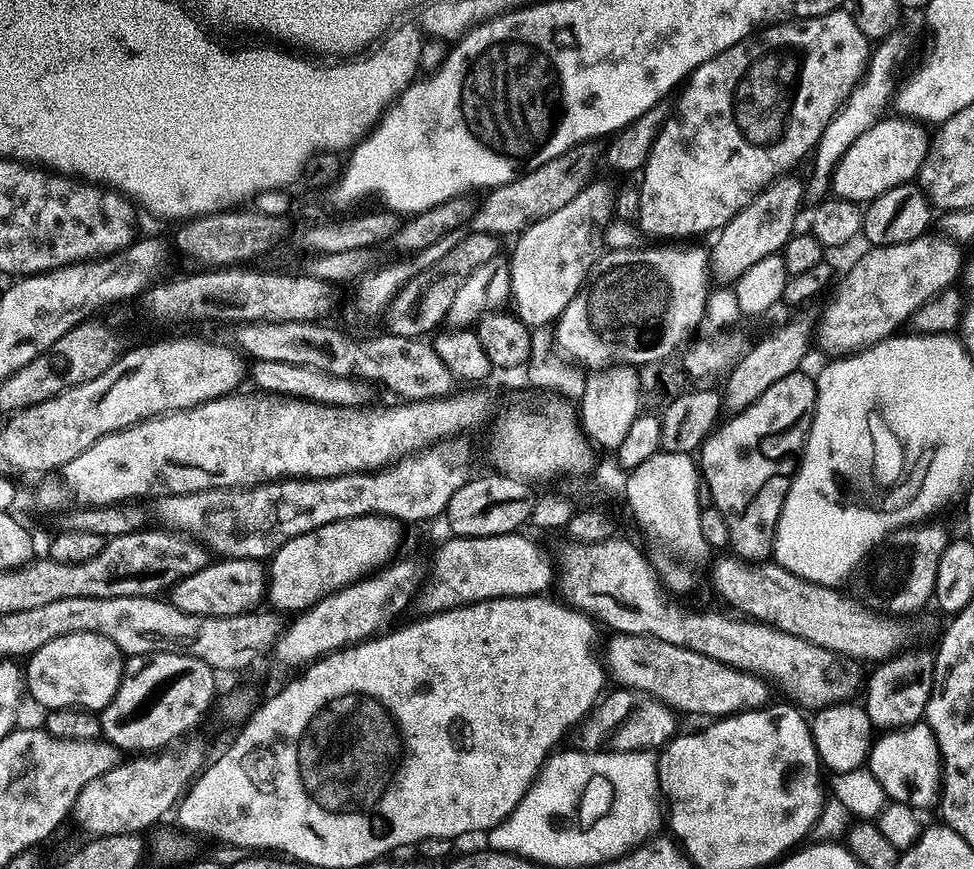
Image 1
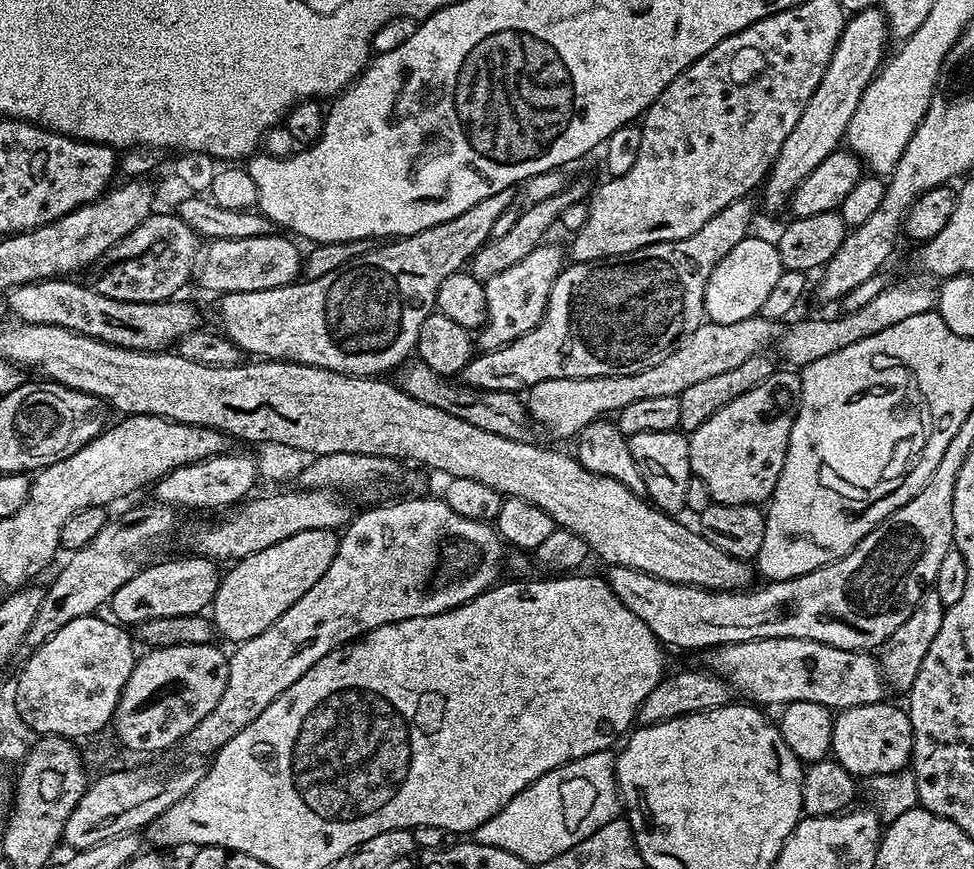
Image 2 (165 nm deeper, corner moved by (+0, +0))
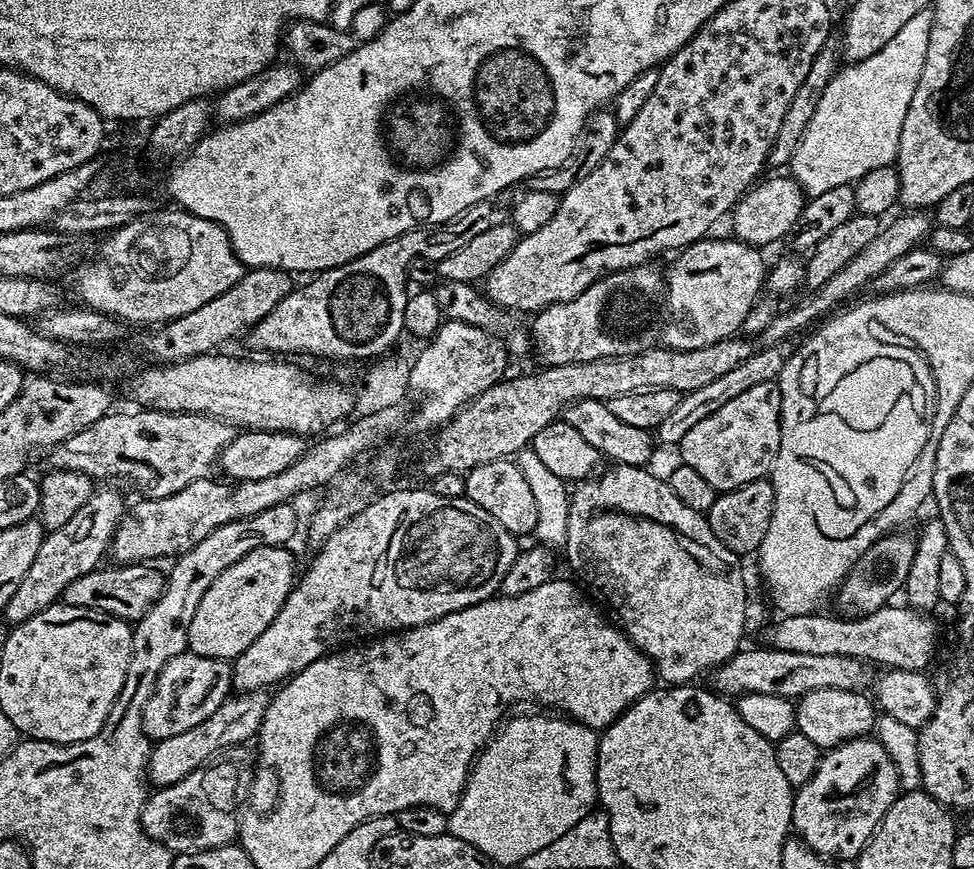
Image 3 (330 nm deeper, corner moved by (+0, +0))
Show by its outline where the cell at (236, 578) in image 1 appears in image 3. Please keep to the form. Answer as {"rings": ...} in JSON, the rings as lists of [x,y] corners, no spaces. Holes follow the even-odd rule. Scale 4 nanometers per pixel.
{"rings":[[[148,562],[111,567],[101,566],[90,574],[82,574],[82,578],[74,578],[74,582],[70,582],[70,586],[66,586],[64,590],[63,603],[105,612],[119,620],[135,622],[142,619],[164,592],[165,573],[159,572],[156,569],[159,567]]]}

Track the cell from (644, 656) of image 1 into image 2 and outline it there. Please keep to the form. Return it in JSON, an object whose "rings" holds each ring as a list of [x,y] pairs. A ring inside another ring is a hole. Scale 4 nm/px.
{"rings":[[[762,638],[723,644],[721,648],[707,649],[703,656],[707,671],[721,676],[735,691],[737,688],[745,692],[749,701],[760,706],[806,700],[839,710],[878,704],[885,699],[886,685],[877,657],[866,652],[851,652],[802,638]]]}

